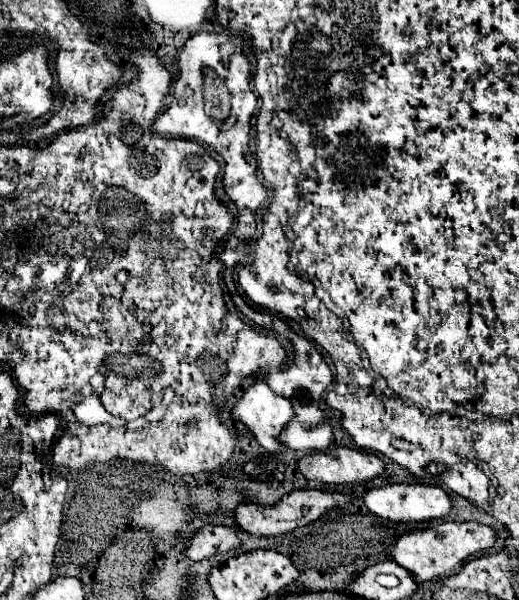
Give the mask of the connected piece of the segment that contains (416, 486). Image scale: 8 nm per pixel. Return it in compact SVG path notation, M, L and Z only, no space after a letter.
M391 483L383 487L373 487L363 497L367 509L377 517L395 521L395 523L417 523L437 519L451 509L451 501L441 487L425 485L425 483Z

